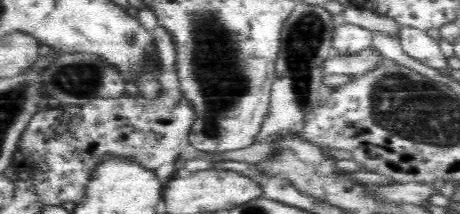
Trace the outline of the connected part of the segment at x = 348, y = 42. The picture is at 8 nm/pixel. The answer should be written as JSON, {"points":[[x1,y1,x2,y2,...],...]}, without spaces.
{"points":[[342,24,334,29,332,50,335,57,358,55,372,46,373,33,357,25]]}

